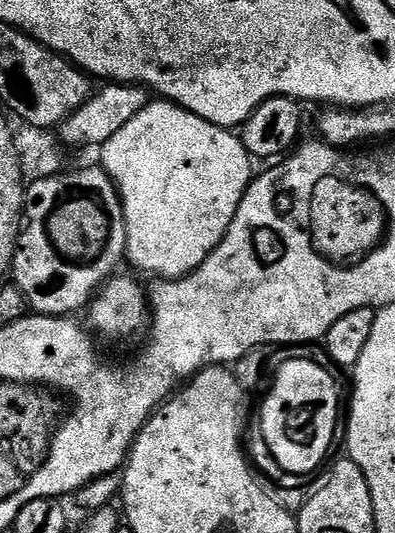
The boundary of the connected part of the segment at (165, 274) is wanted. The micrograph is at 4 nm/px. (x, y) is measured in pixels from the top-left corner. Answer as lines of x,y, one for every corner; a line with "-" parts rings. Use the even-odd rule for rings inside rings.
167,101
149,102
148,107
142,109
142,113
138,113
138,117
134,117
134,121
128,122
122,129
118,129
118,133
114,133
114,137
110,137
110,141
106,141
103,147
99,148
98,155
100,155
99,162
104,171
112,178
117,191
120,192
120,202
124,205
124,220
128,234
127,262
132,262
138,270
145,271
148,275
156,275
152,277
160,281
184,279
200,268
202,261
206,261
209,253
222,241
226,229
230,229
230,221
234,221
234,213
238,213
238,205
244,194
248,192
248,185
254,178
254,170
252,171
254,160
242,145
239,134
214,125
186,109
177,107
175,103

